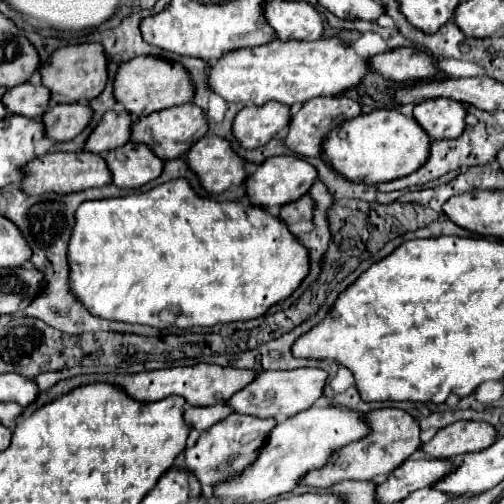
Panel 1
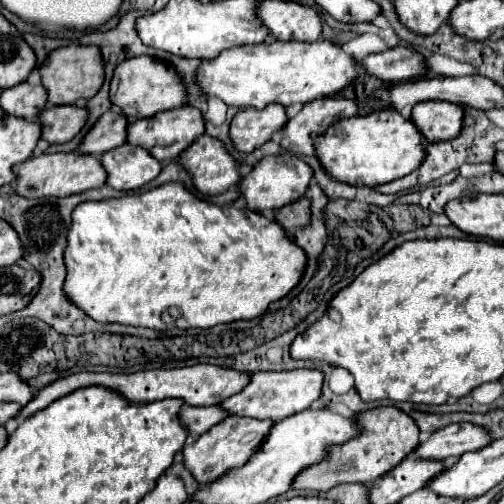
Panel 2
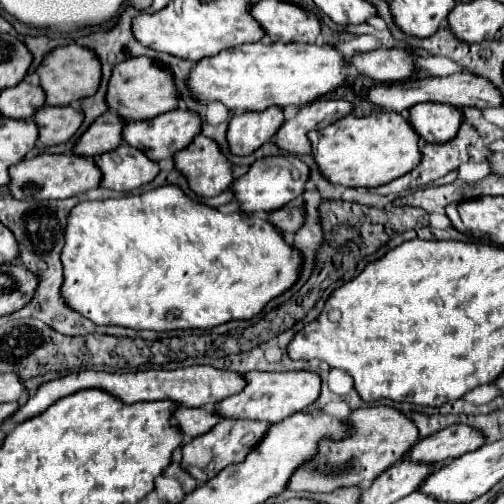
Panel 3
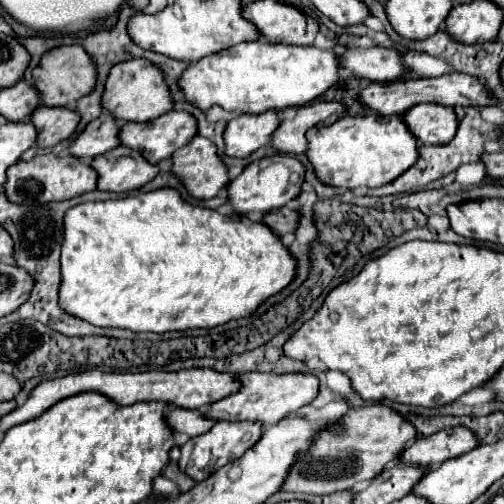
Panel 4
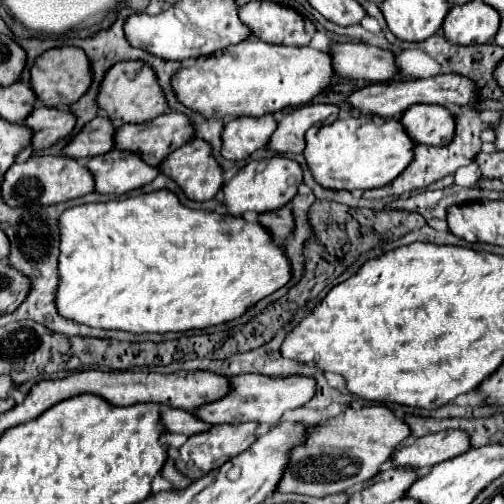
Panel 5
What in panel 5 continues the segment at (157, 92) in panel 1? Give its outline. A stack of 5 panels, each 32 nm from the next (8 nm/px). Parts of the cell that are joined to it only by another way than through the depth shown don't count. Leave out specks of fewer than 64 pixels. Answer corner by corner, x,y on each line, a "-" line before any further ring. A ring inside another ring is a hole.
118,62
110,70
106,70
96,96
96,104
106,112
114,126
140,124
168,112
168,104
156,82
156,76
144,62

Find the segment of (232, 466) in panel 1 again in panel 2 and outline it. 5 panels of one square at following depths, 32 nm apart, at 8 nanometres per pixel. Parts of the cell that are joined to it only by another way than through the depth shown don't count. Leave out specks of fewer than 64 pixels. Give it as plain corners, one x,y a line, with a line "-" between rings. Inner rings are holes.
226,416
220,424
212,426
208,432
204,432
194,444
186,444
182,448
184,454
184,468
198,480
200,486
210,484
218,476
222,476
226,470
242,466
248,462
248,458
254,454
254,450
264,442
272,428
272,420
254,420
254,418
242,418
242,416

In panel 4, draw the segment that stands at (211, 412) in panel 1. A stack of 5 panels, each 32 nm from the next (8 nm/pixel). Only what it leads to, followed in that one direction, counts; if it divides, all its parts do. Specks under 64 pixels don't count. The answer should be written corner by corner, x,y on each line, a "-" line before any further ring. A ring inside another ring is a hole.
168,408
166,412
166,422
174,432
182,432
188,436
198,436
208,432
214,422
204,418
200,410
184,410
184,408

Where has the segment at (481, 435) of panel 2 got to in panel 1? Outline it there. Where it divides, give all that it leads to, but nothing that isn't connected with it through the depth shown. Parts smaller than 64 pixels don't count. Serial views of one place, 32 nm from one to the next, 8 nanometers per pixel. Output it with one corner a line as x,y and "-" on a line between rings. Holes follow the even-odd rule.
454,422
438,430
432,440
420,446
420,450
428,458
448,460
452,456
484,450
494,440
496,430
486,422

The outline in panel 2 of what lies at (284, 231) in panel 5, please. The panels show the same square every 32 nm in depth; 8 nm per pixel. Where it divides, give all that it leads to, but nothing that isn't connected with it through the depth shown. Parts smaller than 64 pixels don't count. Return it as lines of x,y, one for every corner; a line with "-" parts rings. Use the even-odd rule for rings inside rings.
306,198
298,200
298,202
292,202
290,206
284,206
280,210
274,212
274,220
278,224
282,224
286,228
286,232
290,232
292,228
298,228
298,226
304,226
308,220
310,220
310,202

